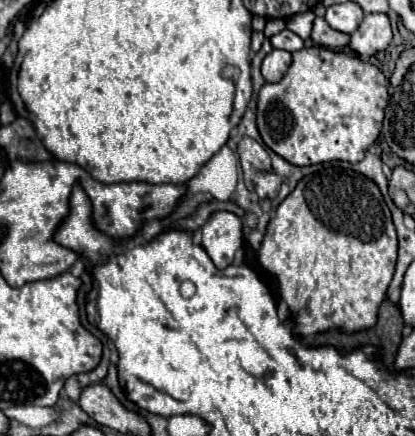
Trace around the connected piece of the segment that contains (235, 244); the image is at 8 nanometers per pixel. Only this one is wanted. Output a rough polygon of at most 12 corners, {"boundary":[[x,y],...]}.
{"boundary":[[213,212],[201,232],[213,264],[227,268],[243,244],[241,218]]}

